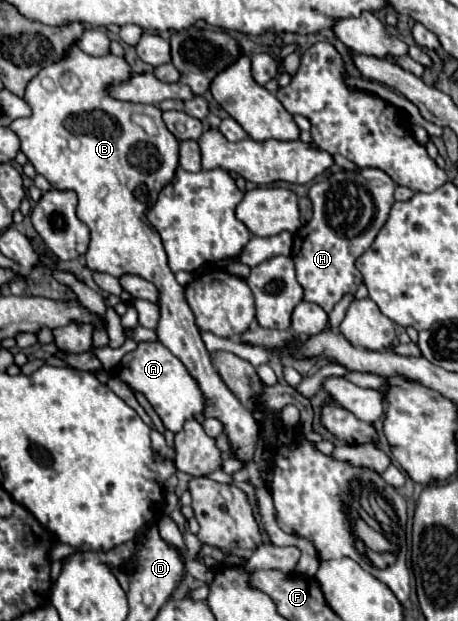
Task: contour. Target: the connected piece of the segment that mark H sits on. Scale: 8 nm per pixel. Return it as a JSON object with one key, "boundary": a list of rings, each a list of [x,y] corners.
{"boundary":[[[379,169],[337,171],[309,189],[313,203],[313,217],[307,223],[307,235],[301,239],[299,253],[293,253],[297,281],[305,289],[305,301],[317,303],[331,313],[335,303],[345,293],[355,293],[363,283],[361,273],[355,269],[355,259],[365,253],[375,241],[377,233],[389,217],[395,183]]]}

